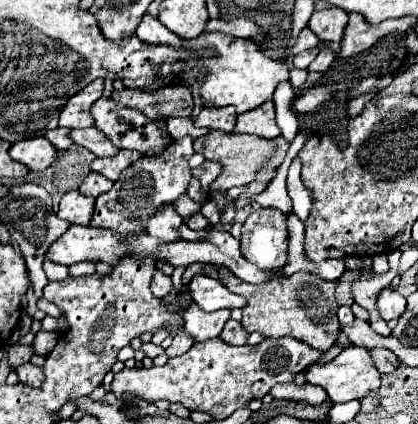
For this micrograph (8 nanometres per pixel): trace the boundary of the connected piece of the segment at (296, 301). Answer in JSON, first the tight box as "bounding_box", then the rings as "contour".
{"bounding_box":[221,271,341,351],"contour":[[[299,271],[285,279],[283,277],[271,279],[269,283],[261,283],[261,285],[249,285],[235,275],[225,275],[221,277],[221,281],[229,291],[243,295],[247,299],[247,307],[243,309],[243,321],[241,321],[247,333],[259,331],[265,337],[289,335],[319,351],[329,351],[337,341],[337,335],[341,331],[337,319],[339,305],[335,301],[337,281],[325,281],[305,271]]]}

